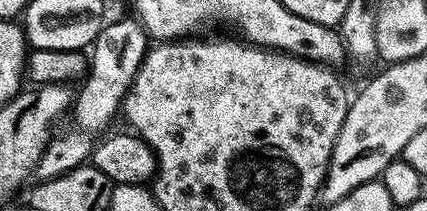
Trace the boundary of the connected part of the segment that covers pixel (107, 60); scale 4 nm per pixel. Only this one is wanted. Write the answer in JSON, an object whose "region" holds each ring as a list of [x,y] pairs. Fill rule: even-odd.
{"region":[[[134,17],[123,18],[117,22],[106,23],[103,29],[97,35],[94,35],[91,49],[89,52],[88,71],[82,81],[83,85],[79,92],[76,91],[72,106],[71,115],[73,114],[73,128],[61,136],[52,137],[46,145],[46,150],[40,156],[40,160],[36,165],[34,177],[42,180],[44,178],[56,178],[65,172],[69,172],[73,168],[84,165],[88,161],[89,155],[93,149],[93,141],[91,138],[98,139],[105,131],[103,131],[112,120],[115,114],[118,115],[122,102],[126,99],[126,95],[130,93],[132,83],[139,73],[139,66],[143,63],[143,58],[149,49],[149,39],[147,31],[140,25],[138,19]]]}

